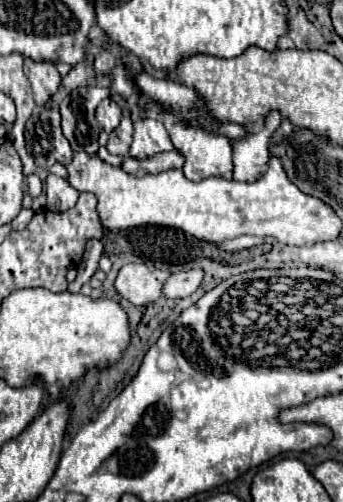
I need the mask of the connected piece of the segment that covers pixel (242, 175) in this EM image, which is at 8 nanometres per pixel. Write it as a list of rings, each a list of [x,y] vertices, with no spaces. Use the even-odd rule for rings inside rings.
[[[271,111],[263,129],[251,133],[249,137],[237,141],[233,145],[233,179],[243,183],[255,183],[265,175],[269,161],[269,137],[281,125],[281,115]]]

